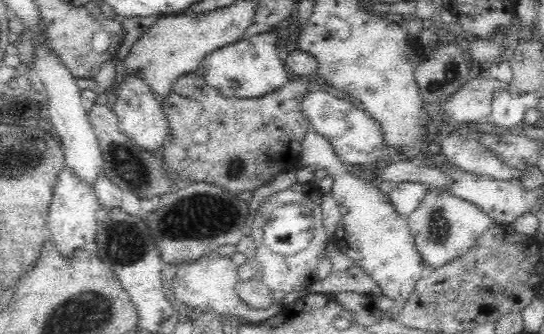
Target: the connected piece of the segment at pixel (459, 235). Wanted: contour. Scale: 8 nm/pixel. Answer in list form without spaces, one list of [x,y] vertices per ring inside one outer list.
[[[429,188],[423,201],[407,217],[416,250],[426,270],[434,270],[466,254],[494,221],[477,205],[459,198],[450,198],[439,189]]]

